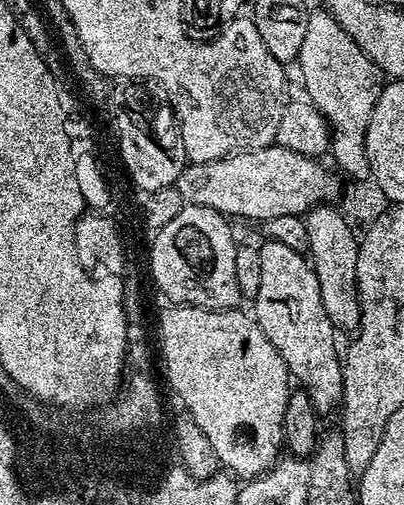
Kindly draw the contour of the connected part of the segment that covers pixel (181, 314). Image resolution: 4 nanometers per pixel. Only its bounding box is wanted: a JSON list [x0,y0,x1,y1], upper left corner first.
[159,304,293,480]

